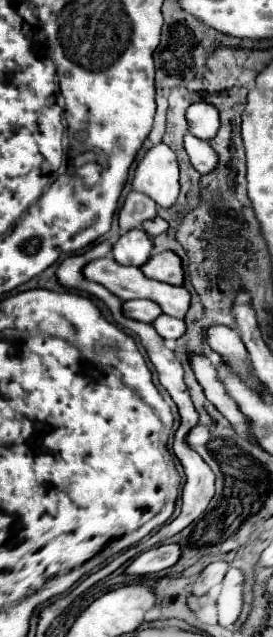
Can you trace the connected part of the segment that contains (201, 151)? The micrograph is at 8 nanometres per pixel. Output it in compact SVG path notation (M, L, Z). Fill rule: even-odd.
M187 133L185 135L185 151L187 151L189 159L191 159L191 165L201 175L215 169L215 165L217 165L217 153L213 151L213 147L207 141L201 141L195 135Z

